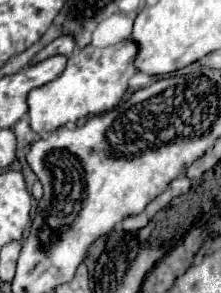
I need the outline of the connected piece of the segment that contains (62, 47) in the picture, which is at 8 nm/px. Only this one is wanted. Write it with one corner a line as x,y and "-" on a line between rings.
62,35
62,37
54,39
50,45
46,45
46,47
36,55
34,61
42,61
42,59
52,57
52,55
56,55
56,53
70,55
74,49
76,49
76,39
74,39
72,35

